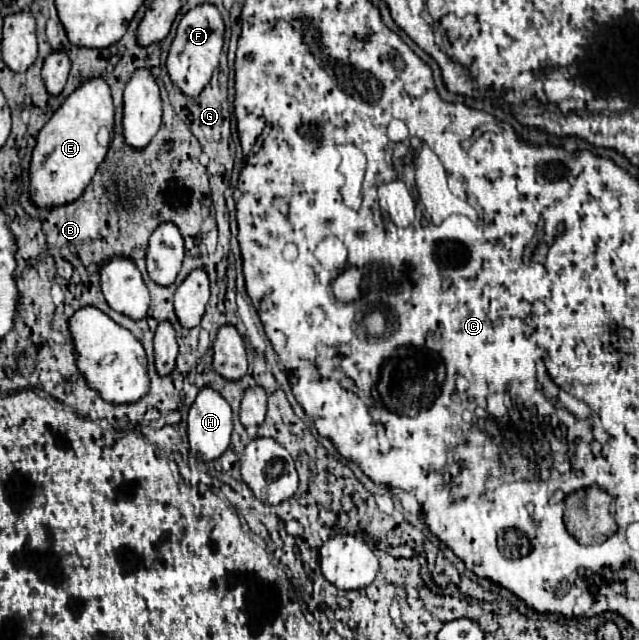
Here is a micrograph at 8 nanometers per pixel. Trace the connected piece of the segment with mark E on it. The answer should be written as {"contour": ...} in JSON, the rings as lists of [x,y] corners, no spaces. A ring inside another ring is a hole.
{"contour":[[[90,79],[82,83],[38,131],[30,161],[30,201],[34,205],[42,209],[60,207],[76,201],[84,193],[108,151],[106,147],[98,145],[96,139],[102,127],[108,131],[114,127],[110,87],[104,79]]]}

